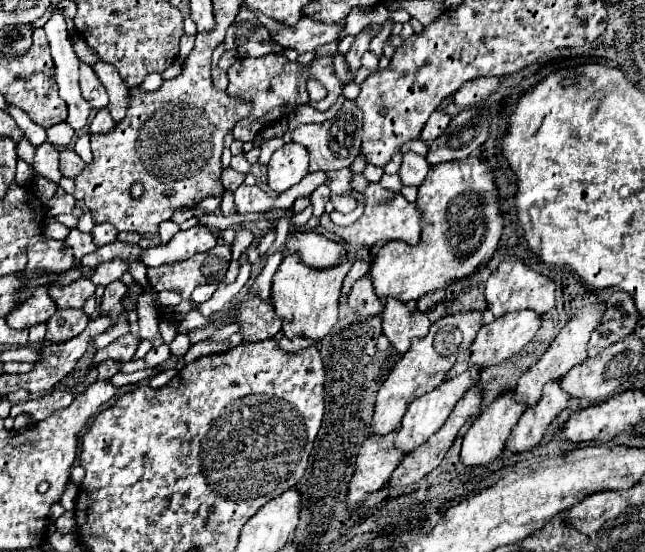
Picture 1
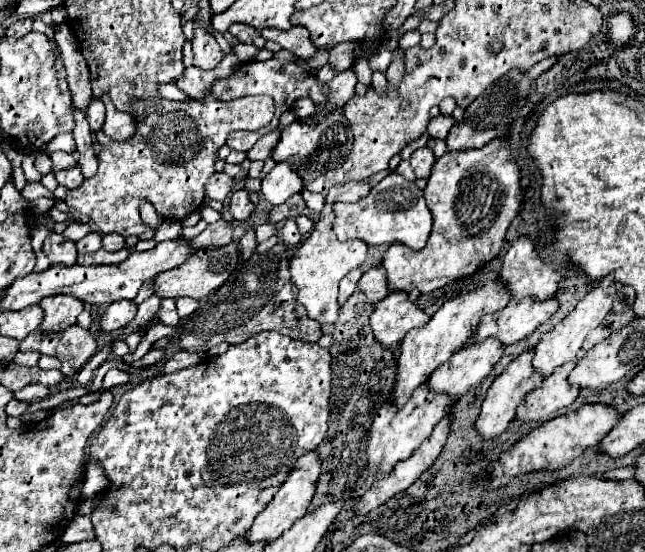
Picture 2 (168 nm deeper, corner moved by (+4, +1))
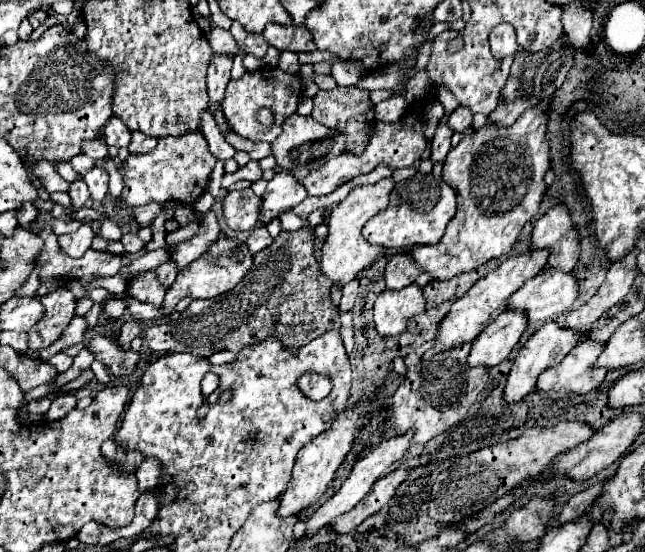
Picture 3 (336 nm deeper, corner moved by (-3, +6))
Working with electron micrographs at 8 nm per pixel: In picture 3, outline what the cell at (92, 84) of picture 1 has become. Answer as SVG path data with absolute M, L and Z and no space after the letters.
M112 115L108 119L108 123L104 125L104 139L106 139L108 145L128 147L128 143L130 143L130 129L122 123L122 119Z

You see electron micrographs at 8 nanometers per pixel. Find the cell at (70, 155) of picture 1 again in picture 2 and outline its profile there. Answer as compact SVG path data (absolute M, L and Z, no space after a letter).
M73 166L73 168L67 168L67 170L59 170L55 172L55 178L61 186L65 186L67 190L73 190L73 188L79 188L83 184L83 174L81 174L81 168L79 166Z

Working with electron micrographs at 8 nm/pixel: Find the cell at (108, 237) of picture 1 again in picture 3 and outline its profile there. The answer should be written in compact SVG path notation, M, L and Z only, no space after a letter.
M126 233L126 235L122 235L120 241L122 241L126 253L136 253L136 251L140 251L144 247L144 243L138 239L136 233Z

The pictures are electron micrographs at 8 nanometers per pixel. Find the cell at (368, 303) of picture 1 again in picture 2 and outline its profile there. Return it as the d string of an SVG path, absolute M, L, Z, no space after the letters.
M377 266L377 268L371 268L369 272L365 272L363 278L359 280L359 288L365 292L365 296L371 304L377 304L379 300L383 300L389 294L389 286L385 280L385 268Z

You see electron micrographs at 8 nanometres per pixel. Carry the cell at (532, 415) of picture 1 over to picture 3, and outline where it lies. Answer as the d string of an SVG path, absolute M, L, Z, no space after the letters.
M592 339L576 345L558 367L544 371L538 377L536 391L540 395L550 393L590 393L598 389L606 377L606 371L594 369L594 361L604 351L604 343L596 343Z

